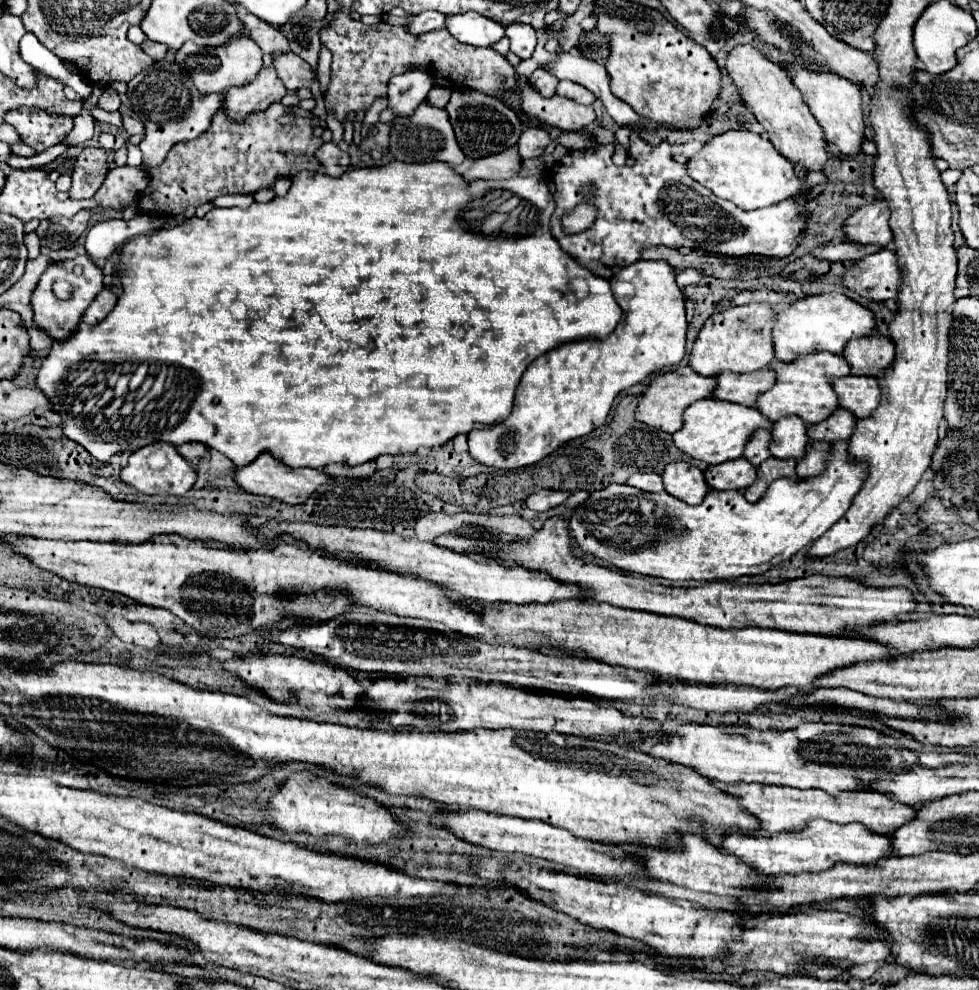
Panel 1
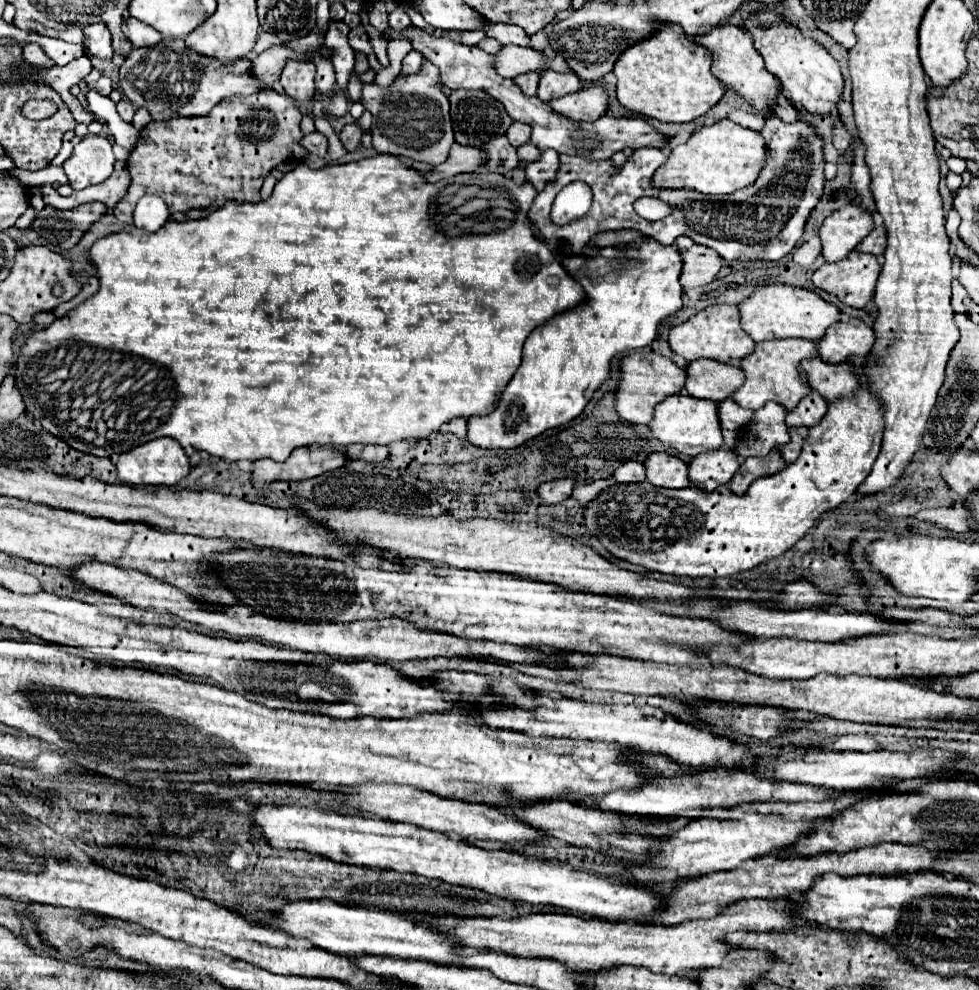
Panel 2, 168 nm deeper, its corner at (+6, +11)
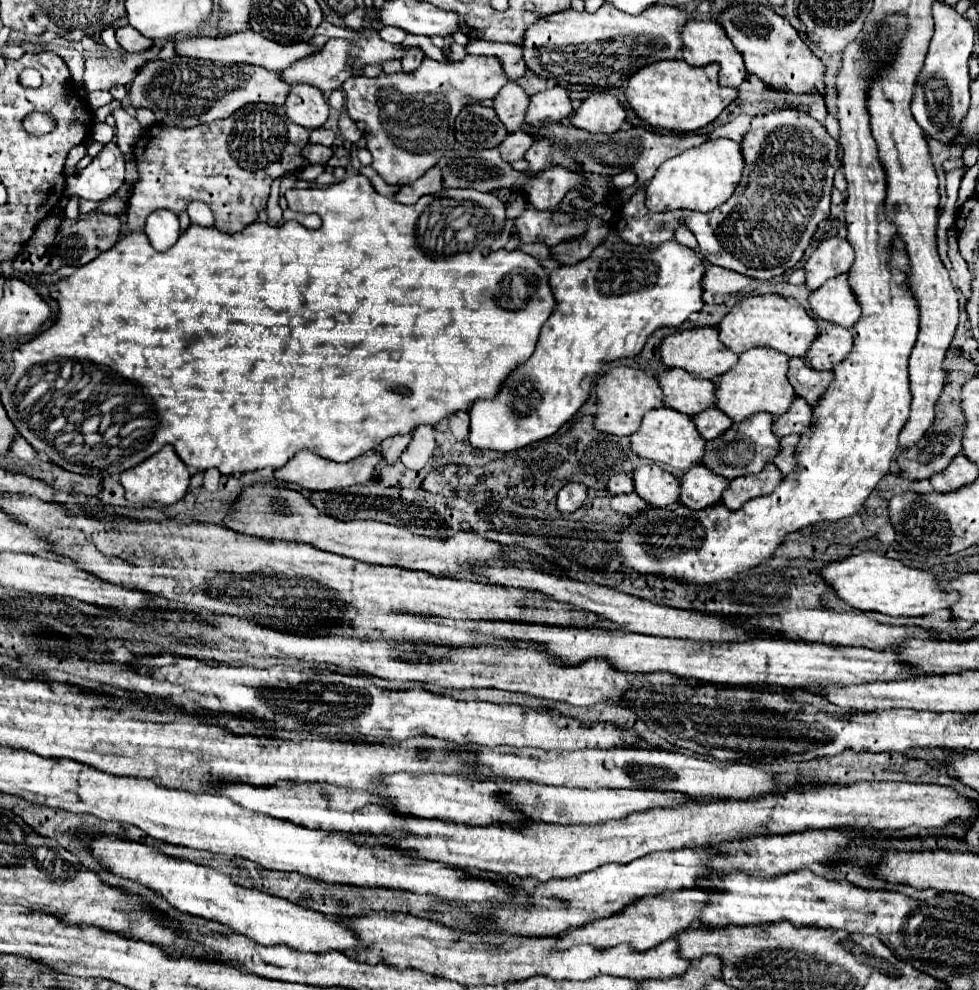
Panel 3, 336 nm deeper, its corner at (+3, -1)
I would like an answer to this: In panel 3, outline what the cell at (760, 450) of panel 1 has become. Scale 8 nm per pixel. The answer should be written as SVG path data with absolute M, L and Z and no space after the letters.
M713 407L713 409L701 411L695 417L695 425L705 439L713 439L713 437L719 437L721 433L725 433L725 429L729 429L729 425L733 425L733 421L731 421L731 417L725 417L725 413L721 413L717 407Z

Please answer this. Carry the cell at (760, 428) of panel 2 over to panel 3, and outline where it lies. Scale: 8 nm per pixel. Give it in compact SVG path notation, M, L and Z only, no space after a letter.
M757 413L749 419L733 425L721 437L707 441L703 465L707 465L709 469L713 469L713 473L723 475L727 479L759 473L779 453L779 437L775 437L771 427L773 427L773 417L769 417L769 413Z

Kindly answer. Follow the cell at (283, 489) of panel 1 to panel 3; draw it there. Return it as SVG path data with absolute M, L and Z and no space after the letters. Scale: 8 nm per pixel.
M299 451L289 465L285 465L283 469L275 471L275 477L279 481L287 481L287 483L297 483L305 489L311 491L329 491L329 489L339 489L339 487L349 487L349 485L363 484L369 481L375 475L375 465L381 461L379 453L365 453L353 461L347 463L337 463L337 461L329 461L323 459L311 451Z

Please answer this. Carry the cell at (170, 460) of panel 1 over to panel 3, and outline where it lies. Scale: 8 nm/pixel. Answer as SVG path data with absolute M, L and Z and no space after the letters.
M165 445L161 451L157 451L155 455L151 455L149 459L145 459L143 463L135 465L129 471L121 473L121 485L125 489L125 497L131 503L141 503L141 501L157 501L163 505L173 505L177 503L189 487L189 469L187 465L179 459L179 455L175 453L173 447Z

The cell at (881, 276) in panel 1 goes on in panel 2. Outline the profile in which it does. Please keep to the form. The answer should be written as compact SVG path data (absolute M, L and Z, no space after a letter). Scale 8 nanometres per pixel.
M852 251L842 261L824 263L812 275L812 283L848 307L864 309L874 297L878 271L880 265L874 255Z

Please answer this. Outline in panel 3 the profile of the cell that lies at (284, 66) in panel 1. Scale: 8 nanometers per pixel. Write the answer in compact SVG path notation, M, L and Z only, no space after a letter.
M293 85L285 103L287 117L307 129L321 127L329 117L329 105L323 93L313 85Z

